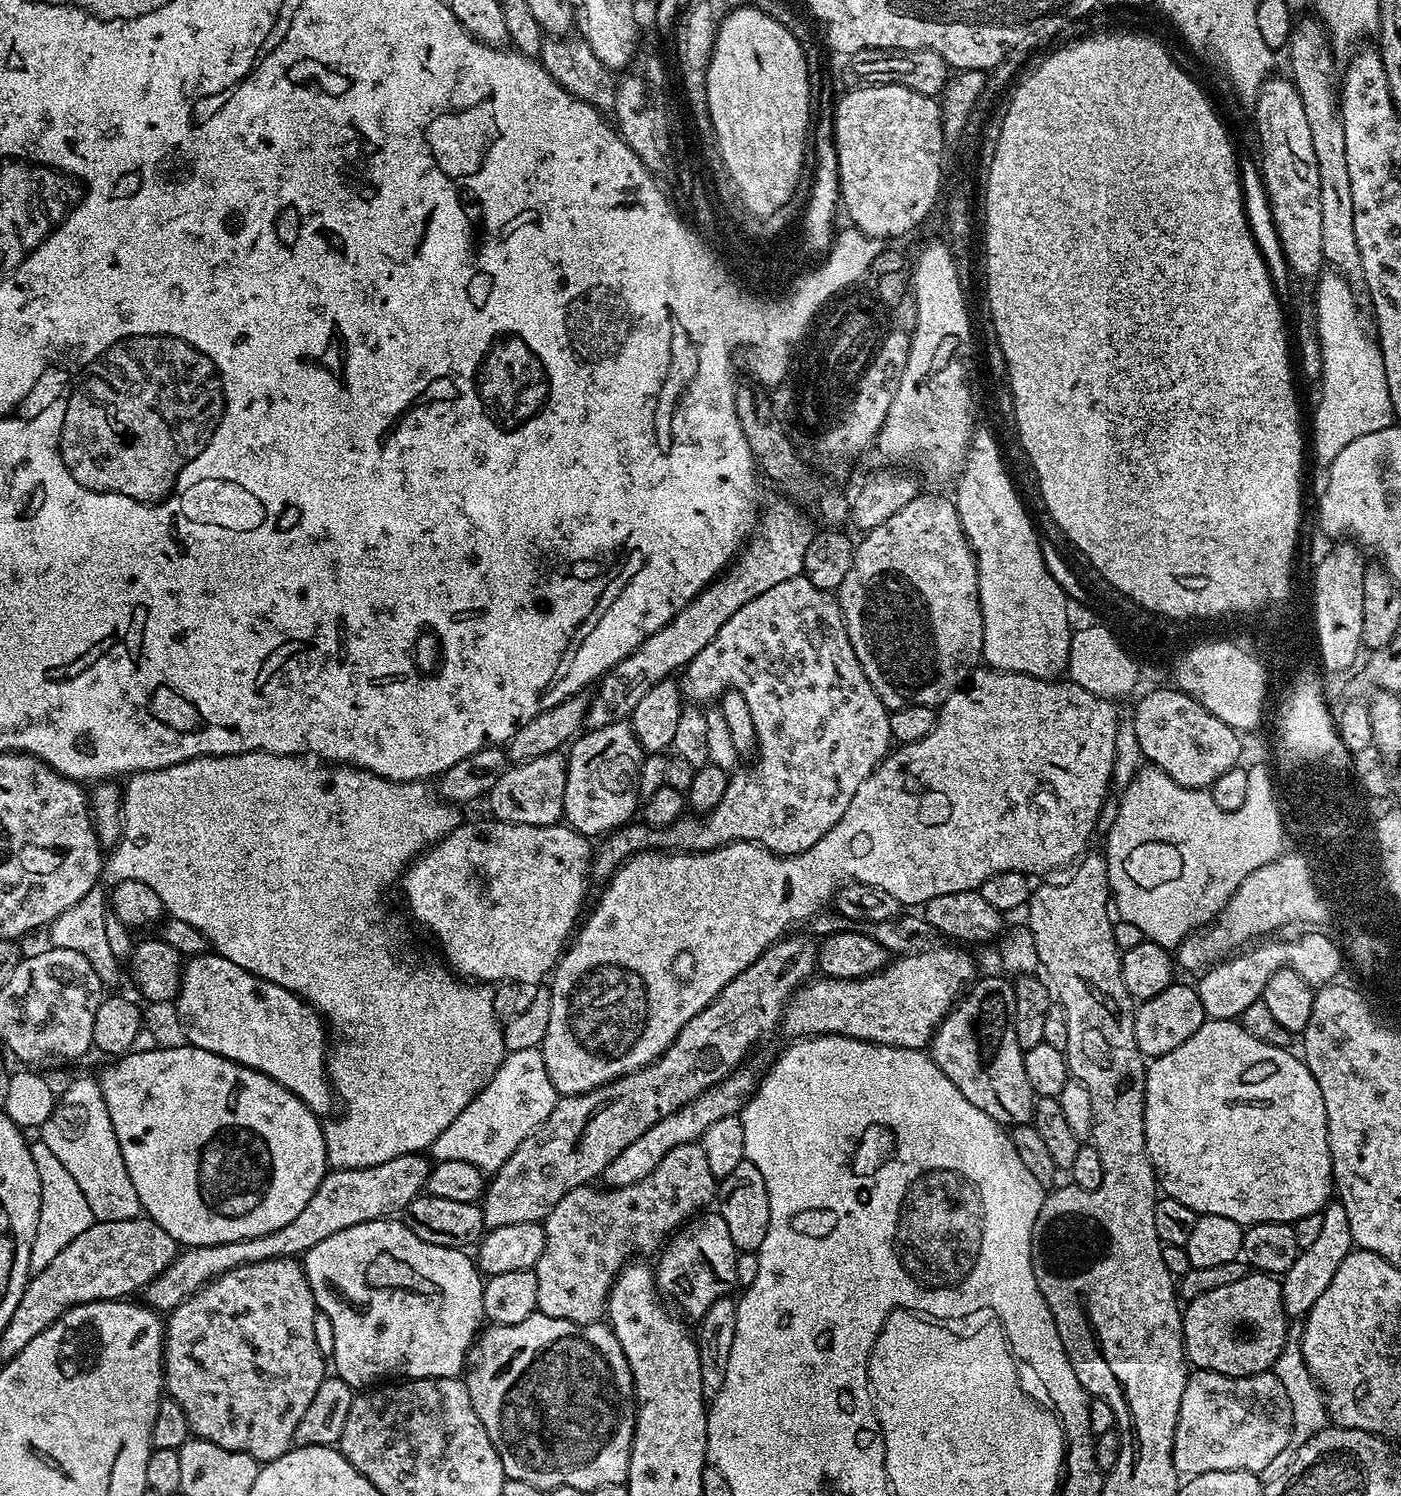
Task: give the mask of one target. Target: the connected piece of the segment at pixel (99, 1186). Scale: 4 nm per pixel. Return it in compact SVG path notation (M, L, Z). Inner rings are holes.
M93 1077L92 1079L78 1078L72 1081L63 1093L62 1091L59 1093L53 1111L40 1127L40 1139L46 1142L46 1145L70 1171L96 1220L122 1221L141 1215L142 1209L138 1192L122 1159L121 1147L114 1132L113 1122L110 1120L109 1107L97 1079Z

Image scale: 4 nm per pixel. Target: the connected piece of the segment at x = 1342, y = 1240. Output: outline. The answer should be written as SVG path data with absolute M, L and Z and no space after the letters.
M1338 1200L1331 1201L1325 1205L1321 1211L1323 1218L1321 1233L1313 1245L1301 1249L1294 1265L1281 1277L1281 1288L1283 1290L1284 1312L1290 1318L1302 1318L1307 1315L1319 1295L1330 1286L1331 1279L1334 1278L1335 1271L1346 1258L1346 1254L1353 1251L1353 1235L1350 1234L1349 1219L1346 1215L1345 1207Z

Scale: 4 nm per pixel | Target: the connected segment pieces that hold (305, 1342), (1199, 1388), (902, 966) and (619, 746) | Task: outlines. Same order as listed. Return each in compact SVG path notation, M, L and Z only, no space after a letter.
M279 1256L217 1276L167 1313L164 1387L186 1410L199 1439L246 1452L261 1462L277 1460L293 1447L298 1422L326 1375L326 1356L314 1339L317 1311L303 1263L295 1256Z
M1196 1370L1189 1375L1186 1382L1186 1390L1182 1390L1182 1406L1178 1408L1178 1426L1174 1430L1174 1446L1172 1457L1174 1466L1181 1477L1187 1478L1198 1474L1210 1474L1214 1470L1246 1470L1247 1472L1263 1473L1271 1464L1277 1463L1283 1452L1289 1451L1288 1443L1292 1437L1292 1411L1290 1410L1290 1398L1286 1395L1286 1386L1276 1377L1275 1371L1259 1372L1249 1376L1227 1376L1217 1372Z
M928 946L923 952L897 955L881 972L876 972L873 976L863 976L857 980L839 980L833 976L824 976L801 984L784 1007L783 1031L788 1031L792 1038L849 1036L871 1044L885 1044L895 1048L927 1049L932 1043L936 1028L943 1022L944 1016L960 999L965 989L973 983L977 975L975 974L976 964L972 961L971 954L963 952L963 950L968 950L960 946L948 947L952 948Z
M631 723L588 728L571 741L568 749L563 817L568 827L586 837L595 838L627 825L635 817L632 815L638 812L640 767L646 755Z

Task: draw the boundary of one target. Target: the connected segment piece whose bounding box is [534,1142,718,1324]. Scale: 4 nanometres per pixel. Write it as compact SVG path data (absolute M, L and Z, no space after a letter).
M693 1142L679 1144L676 1148L670 1149L666 1158L658 1162L653 1172L630 1186L596 1187L584 1184L580 1188L570 1190L564 1195L562 1202L558 1202L558 1206L552 1208L551 1214L544 1217L542 1223L546 1234L546 1246L534 1269L538 1278L537 1309L547 1316L577 1320L579 1324L599 1321L605 1315L612 1284L625 1264L635 1257L632 1256L635 1252L655 1253L681 1225L703 1213L711 1205L708 1203L711 1200L713 1203L717 1199L718 1177L706 1162L703 1143Z

